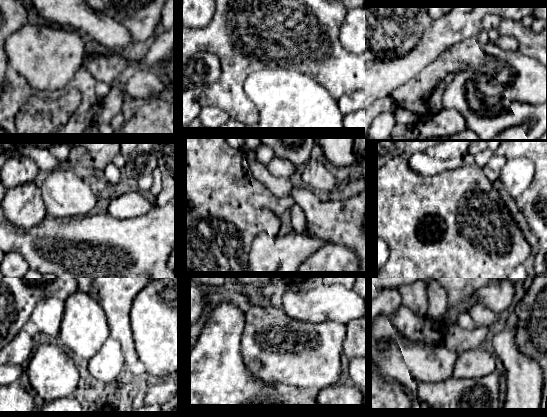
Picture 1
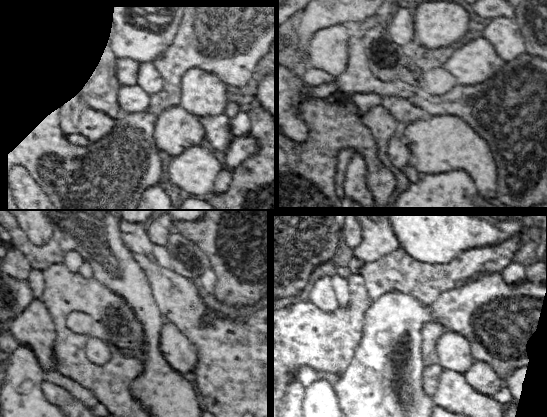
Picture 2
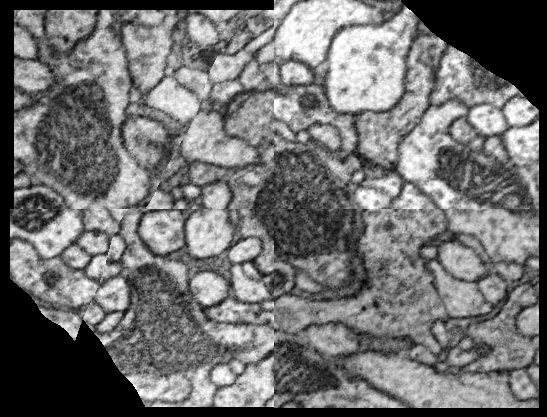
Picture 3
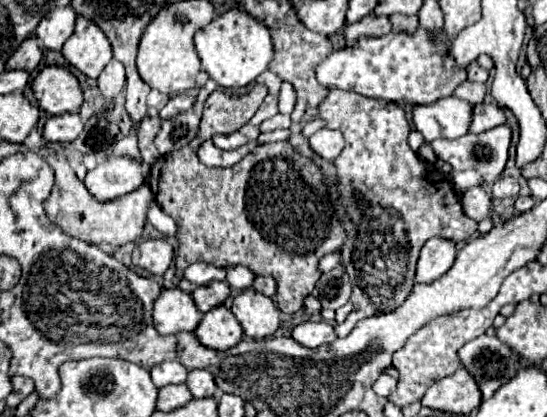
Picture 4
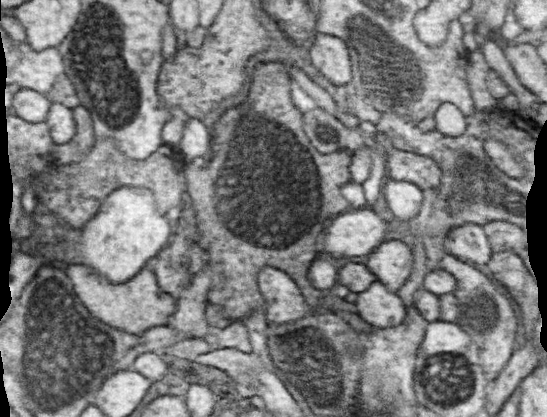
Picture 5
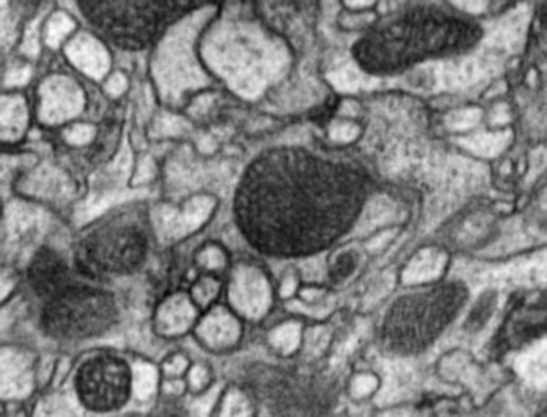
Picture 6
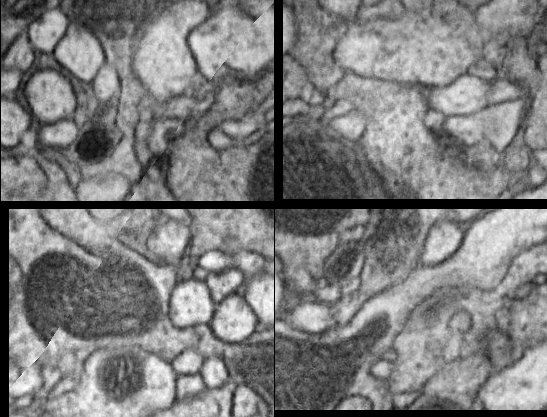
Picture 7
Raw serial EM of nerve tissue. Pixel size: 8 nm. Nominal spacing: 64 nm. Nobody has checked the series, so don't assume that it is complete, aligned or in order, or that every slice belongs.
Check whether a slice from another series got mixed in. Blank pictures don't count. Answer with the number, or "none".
none

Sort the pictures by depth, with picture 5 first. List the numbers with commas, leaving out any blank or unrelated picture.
5, 6, 3, 2, 7, 4, 1

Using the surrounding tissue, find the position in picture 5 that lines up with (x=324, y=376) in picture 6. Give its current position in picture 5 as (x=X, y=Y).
(x=441, y=157)

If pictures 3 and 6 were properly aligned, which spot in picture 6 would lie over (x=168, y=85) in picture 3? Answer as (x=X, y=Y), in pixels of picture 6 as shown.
(x=92, y=195)

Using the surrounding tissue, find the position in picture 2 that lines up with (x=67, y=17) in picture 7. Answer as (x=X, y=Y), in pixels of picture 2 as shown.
(x=513, y=59)

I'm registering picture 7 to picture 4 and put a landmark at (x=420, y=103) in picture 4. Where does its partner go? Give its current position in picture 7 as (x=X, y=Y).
(x=433, y=83)

